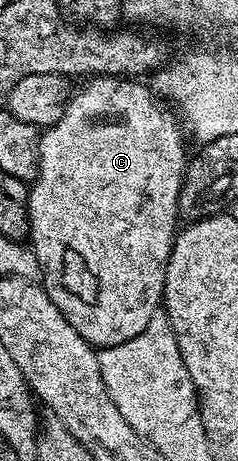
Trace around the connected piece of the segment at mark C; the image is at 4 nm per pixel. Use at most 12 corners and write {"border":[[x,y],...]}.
{"border":[[98,75],[37,140],[27,243],[94,349],[159,314],[187,154]]}

